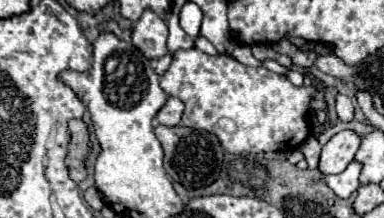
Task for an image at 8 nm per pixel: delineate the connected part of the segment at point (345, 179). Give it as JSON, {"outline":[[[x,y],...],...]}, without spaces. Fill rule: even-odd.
{"outline":[[[352,161],[342,173],[338,175],[326,175],[326,183],[328,187],[340,197],[340,199],[348,199],[356,193],[356,189],[360,187],[358,183],[358,175],[360,175],[360,163]]]}

